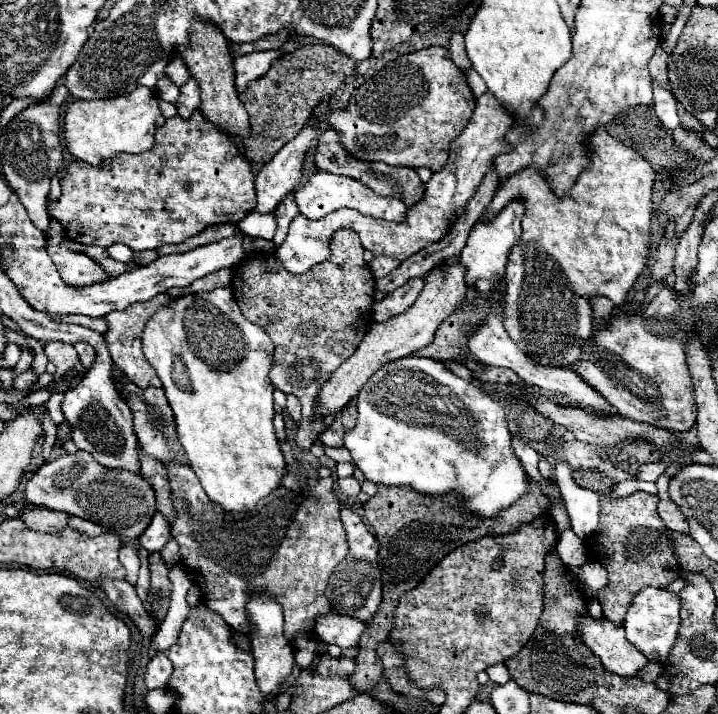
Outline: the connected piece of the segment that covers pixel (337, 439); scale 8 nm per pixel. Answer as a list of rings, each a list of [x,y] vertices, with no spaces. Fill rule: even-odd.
[[[344,411],[334,423],[330,423],[328,429],[320,435],[320,441],[322,441],[326,447],[344,447],[344,435],[346,435],[344,415],[346,415],[346,411]]]

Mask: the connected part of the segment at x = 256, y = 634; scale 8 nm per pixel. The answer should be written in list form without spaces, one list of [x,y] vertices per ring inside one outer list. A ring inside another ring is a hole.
[[[256,595],[248,603],[248,615],[252,623],[252,633],[250,633],[250,645],[252,645],[252,655],[254,655],[254,673],[256,673],[256,683],[264,695],[272,695],[284,689],[286,677],[294,669],[294,649],[292,643],[282,635],[282,607],[266,595]]]

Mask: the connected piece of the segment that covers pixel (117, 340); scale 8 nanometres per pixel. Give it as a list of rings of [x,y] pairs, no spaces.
[[[160,293],[160,295],[156,295],[156,297],[150,299],[150,301],[136,303],[136,305],[132,305],[132,307],[126,307],[124,311],[112,311],[112,313],[104,315],[104,319],[106,319],[106,323],[108,323],[108,329],[106,329],[106,333],[104,333],[104,341],[108,343],[108,351],[110,351],[110,355],[112,355],[112,361],[114,361],[114,365],[116,365],[118,369],[122,369],[122,371],[130,377],[130,381],[134,381],[138,387],[148,387],[148,385],[150,385],[150,379],[156,377],[156,371],[152,369],[152,365],[148,363],[148,359],[144,359],[140,335],[142,335],[142,331],[144,331],[148,319],[150,319],[156,311],[160,311],[162,307],[168,307],[174,299],[176,299],[176,297],[172,297],[172,295],[168,295],[168,293]]]

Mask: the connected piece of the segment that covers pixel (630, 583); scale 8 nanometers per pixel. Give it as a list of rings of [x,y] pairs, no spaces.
[[[578,473],[578,475],[574,475],[574,479],[580,487],[598,491],[602,495],[602,499],[600,499],[600,525],[594,531],[594,535],[590,537],[592,539],[592,549],[588,547],[588,555],[608,569],[608,587],[604,591],[600,591],[596,595],[596,599],[600,601],[606,619],[616,623],[616,625],[622,625],[624,615],[628,611],[628,603],[644,587],[662,587],[664,589],[680,577],[680,565],[676,563],[676,555],[672,555],[672,539],[670,539],[670,533],[668,533],[668,527],[664,525],[662,517],[658,515],[658,495],[638,491],[638,493],[634,493],[634,495],[622,499],[622,501],[614,501],[614,499],[608,499],[610,489],[614,487],[612,479],[602,477],[598,473]]]

